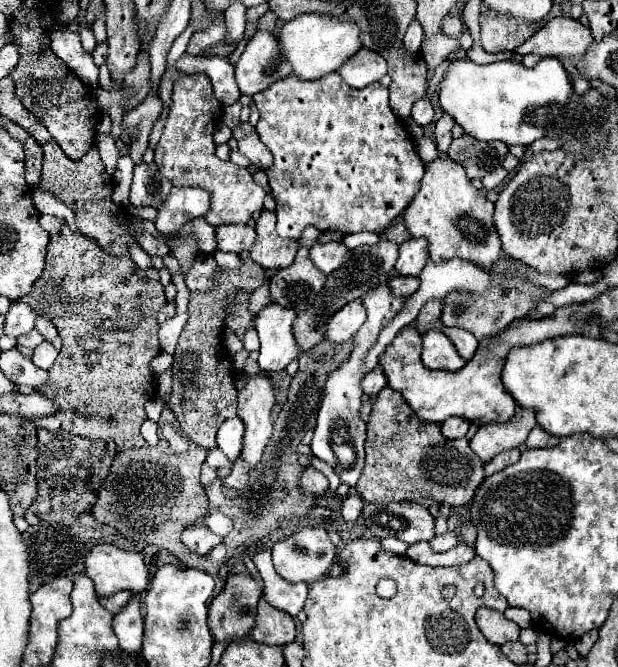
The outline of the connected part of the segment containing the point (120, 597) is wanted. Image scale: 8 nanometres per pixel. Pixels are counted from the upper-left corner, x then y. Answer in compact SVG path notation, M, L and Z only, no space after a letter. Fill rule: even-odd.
M120 591L120 593L116 593L116 595L102 597L102 599L100 599L100 605L102 605L104 609L112 611L112 613L118 613L118 611L130 601L130 597L132 597L130 591Z

